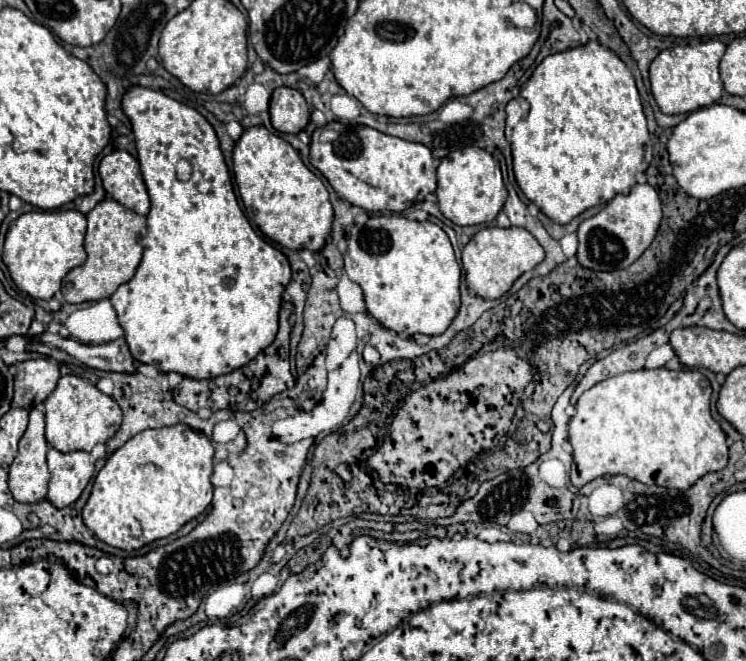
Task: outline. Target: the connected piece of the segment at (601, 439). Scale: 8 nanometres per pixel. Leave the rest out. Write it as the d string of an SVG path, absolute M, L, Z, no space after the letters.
M666 367L628 371L604 379L592 389L584 391L576 403L576 415L570 419L568 433L568 439L574 447L572 485L582 487L596 477L622 473L644 485L662 485L686 491L700 477L724 469L724 465L728 465L728 445L722 427L712 417L710 397L712 387L700 371L670 371Z

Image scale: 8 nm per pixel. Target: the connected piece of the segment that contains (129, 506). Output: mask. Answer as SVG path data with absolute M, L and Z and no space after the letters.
M182 423L172 427L146 429L138 433L126 445L122 445L112 455L108 455L106 465L98 471L94 479L92 495L82 509L86 527L100 541L124 551L140 549L156 539L176 533L184 523L204 513L212 501L212 491L214 491L210 483L212 457L214 457L212 441L200 431L194 431L192 427L184 427Z

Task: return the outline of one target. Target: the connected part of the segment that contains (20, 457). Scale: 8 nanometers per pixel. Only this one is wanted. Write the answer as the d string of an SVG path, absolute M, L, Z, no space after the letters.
M34 407L34 409L30 409L30 423L28 423L24 437L20 439L18 455L16 455L14 463L10 465L8 485L10 485L10 493L16 497L16 501L38 503L38 501L46 499L48 479L50 479L48 465L46 465L46 451L48 451L48 443L44 439L44 411L40 407Z

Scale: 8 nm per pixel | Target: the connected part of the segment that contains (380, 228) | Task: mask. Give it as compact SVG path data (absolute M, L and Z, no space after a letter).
M400 215L370 217L362 227L354 225L346 243L348 251L344 255L344 271L356 285L362 287L366 309L380 325L408 337L416 333L432 337L448 329L452 317L456 317L456 309L460 309L461 267L456 263L448 235L438 225L430 221L410 221Z

